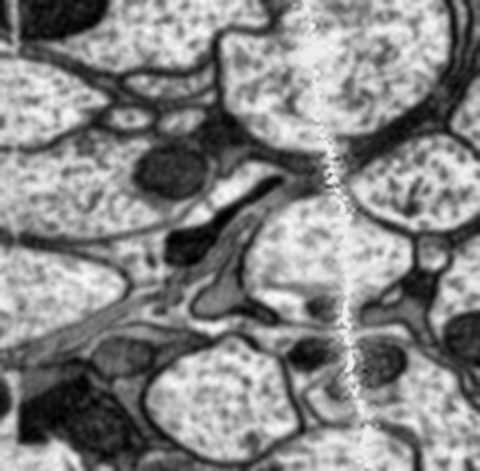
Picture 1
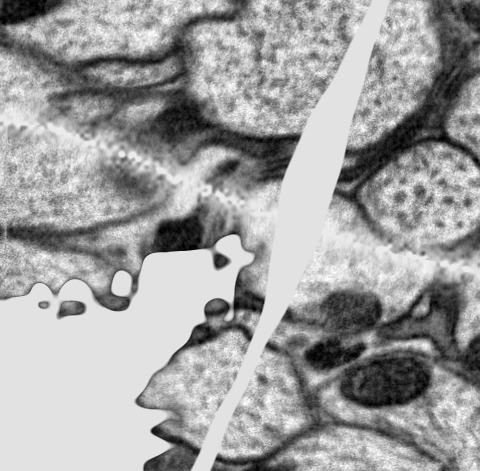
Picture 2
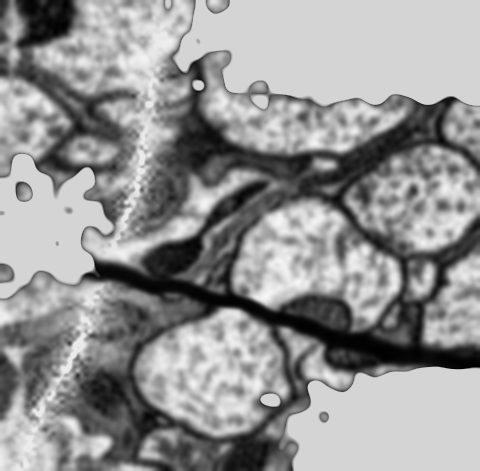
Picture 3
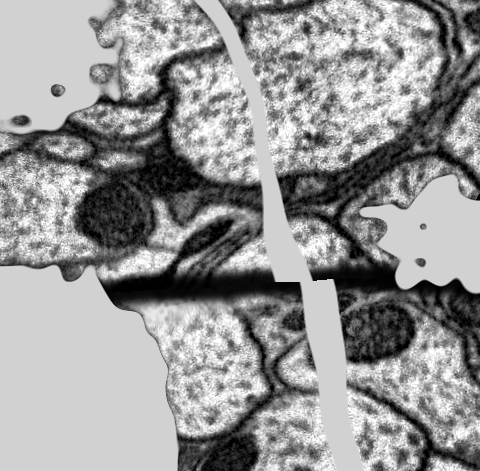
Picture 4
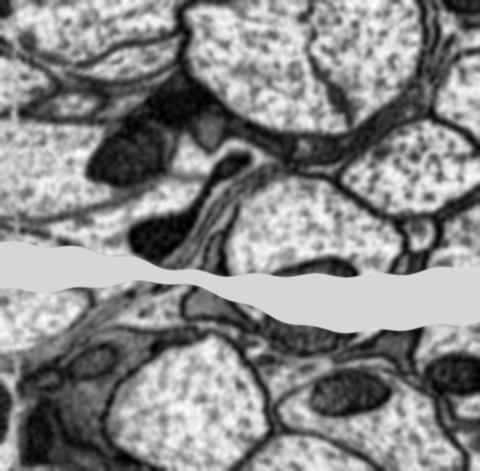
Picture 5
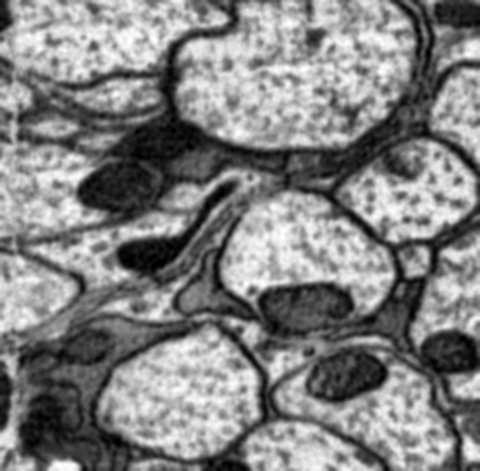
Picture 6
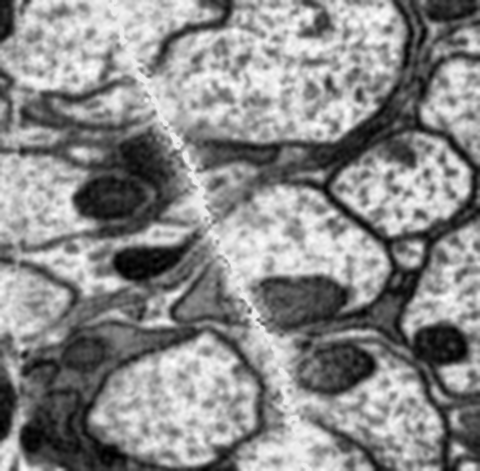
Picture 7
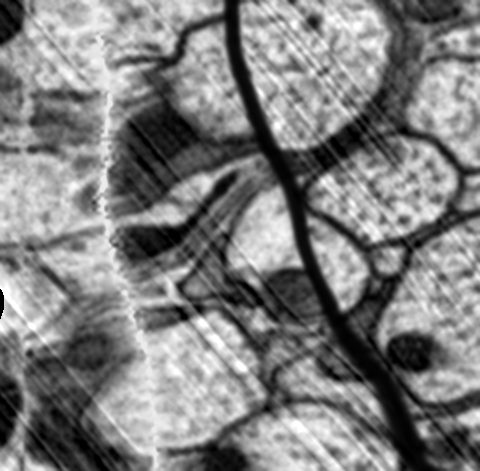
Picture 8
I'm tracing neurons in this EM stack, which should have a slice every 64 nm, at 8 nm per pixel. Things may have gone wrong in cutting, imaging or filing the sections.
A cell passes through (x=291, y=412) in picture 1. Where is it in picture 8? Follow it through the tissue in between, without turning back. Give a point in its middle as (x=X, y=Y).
(x=172, y=388)

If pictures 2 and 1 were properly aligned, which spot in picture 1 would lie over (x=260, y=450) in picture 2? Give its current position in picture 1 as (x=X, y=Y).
(x=245, y=453)

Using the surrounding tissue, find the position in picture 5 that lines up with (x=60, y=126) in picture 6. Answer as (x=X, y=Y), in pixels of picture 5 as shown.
(x=61, y=109)

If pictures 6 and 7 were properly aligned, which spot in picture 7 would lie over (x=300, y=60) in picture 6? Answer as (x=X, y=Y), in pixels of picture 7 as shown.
(x=297, y=52)

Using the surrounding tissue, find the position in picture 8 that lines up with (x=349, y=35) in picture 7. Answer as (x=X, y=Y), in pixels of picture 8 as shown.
(x=338, y=39)

